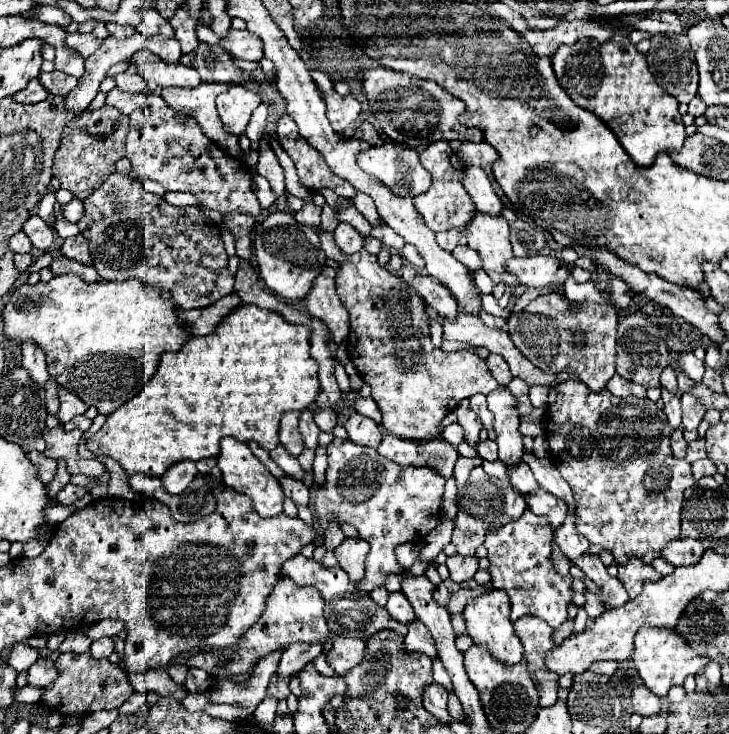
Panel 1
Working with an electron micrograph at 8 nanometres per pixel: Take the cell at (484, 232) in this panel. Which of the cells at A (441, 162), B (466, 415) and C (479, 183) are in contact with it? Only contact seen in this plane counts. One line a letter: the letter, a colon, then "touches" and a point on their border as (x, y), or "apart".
A: touches (469, 220)
B: apart
C: touches (486, 213)

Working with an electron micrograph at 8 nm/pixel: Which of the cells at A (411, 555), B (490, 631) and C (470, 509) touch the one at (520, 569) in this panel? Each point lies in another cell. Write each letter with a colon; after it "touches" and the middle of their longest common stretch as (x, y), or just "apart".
A: apart
B: touches (509, 601)
C: touches (503, 525)

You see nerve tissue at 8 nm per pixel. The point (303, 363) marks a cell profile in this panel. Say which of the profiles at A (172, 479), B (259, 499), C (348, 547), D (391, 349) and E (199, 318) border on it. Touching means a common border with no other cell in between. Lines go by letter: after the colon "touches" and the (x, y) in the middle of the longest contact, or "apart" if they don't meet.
A: touches (176, 463)
B: touches (231, 437)
C: apart
D: apart
E: touches (218, 325)

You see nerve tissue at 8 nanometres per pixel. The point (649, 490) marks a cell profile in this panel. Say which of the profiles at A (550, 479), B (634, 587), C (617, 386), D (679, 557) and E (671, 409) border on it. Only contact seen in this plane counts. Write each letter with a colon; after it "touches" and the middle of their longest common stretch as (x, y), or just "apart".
A: touches (565, 481)
B: touches (637, 559)
C: touches (624, 397)
D: touches (667, 543)
E: touches (666, 420)

